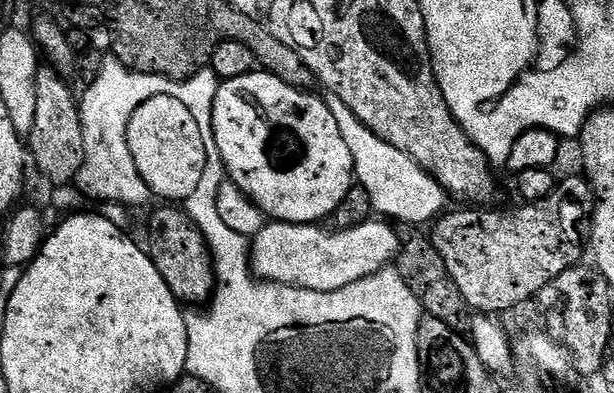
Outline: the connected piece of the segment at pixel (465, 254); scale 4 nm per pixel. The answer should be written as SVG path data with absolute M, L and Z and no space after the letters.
M565 175L544 200L520 207L524 208L516 208L513 212L484 212L481 216L476 212L448 210L431 225L432 245L442 254L442 262L446 262L454 286L458 286L473 313L501 314L522 303L535 301L543 288L547 289L559 276L571 273L579 265L576 263L586 256L596 195L583 175Z

